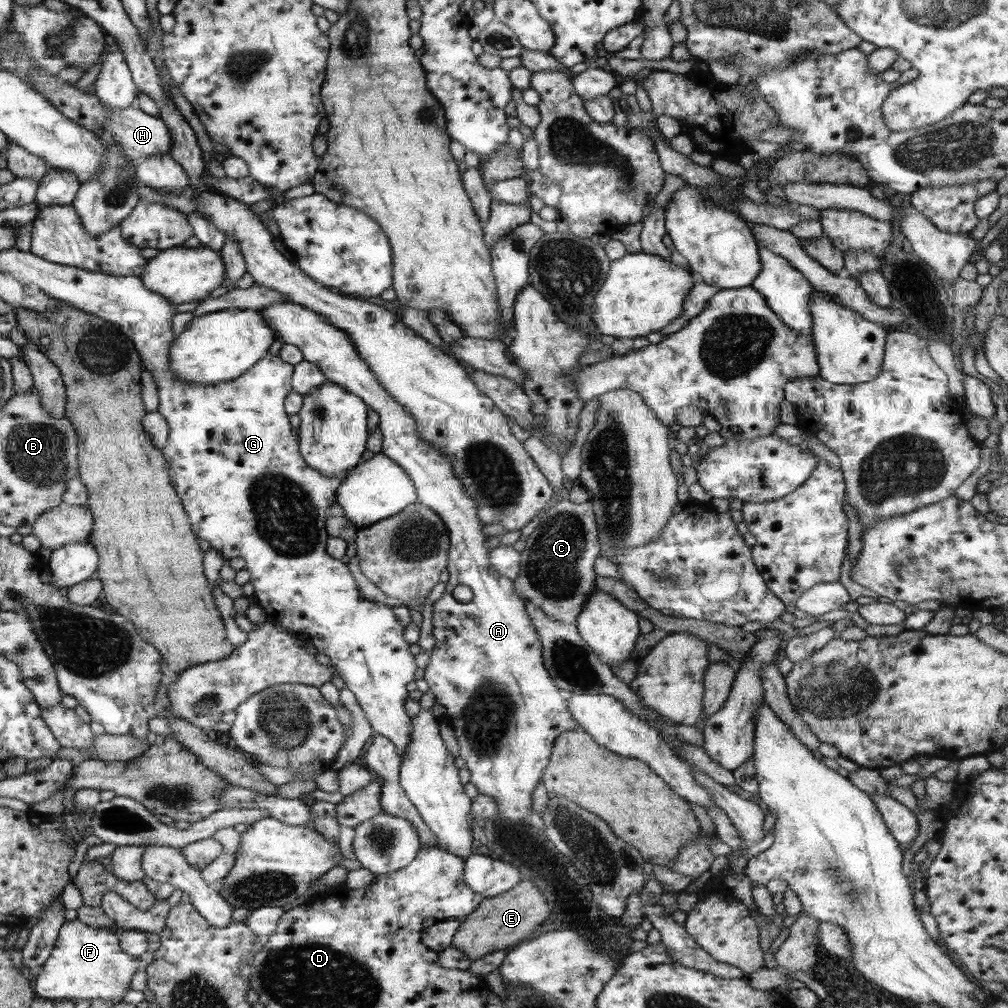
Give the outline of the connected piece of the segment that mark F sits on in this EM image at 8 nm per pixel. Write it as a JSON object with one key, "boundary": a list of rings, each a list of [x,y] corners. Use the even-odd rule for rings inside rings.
{"boundary":[[[79,919],[64,920],[57,944],[46,964],[35,973],[33,985],[40,998],[54,1002],[100,999],[118,1004],[131,990],[132,978],[138,970],[140,959],[123,950],[119,932],[92,927]]]}

